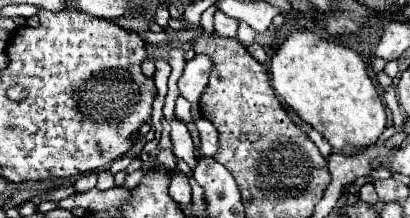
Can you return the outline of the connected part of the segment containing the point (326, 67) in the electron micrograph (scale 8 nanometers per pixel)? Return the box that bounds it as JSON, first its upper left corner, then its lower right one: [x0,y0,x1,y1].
[270,29,386,151]

